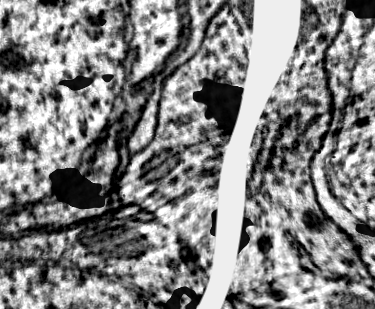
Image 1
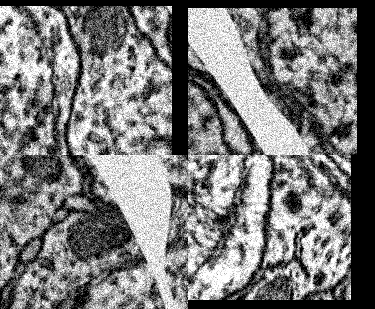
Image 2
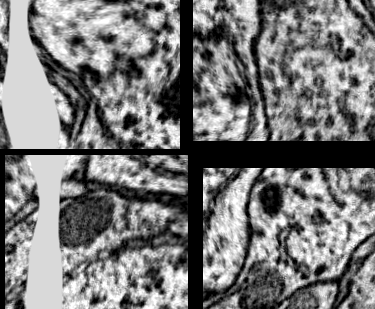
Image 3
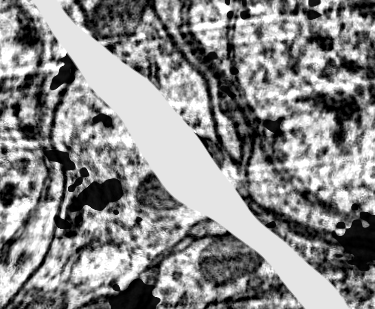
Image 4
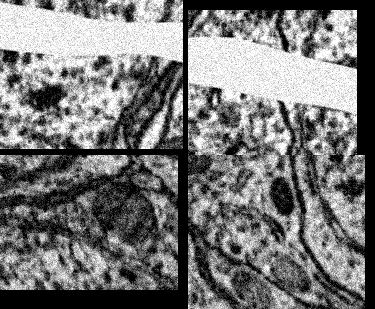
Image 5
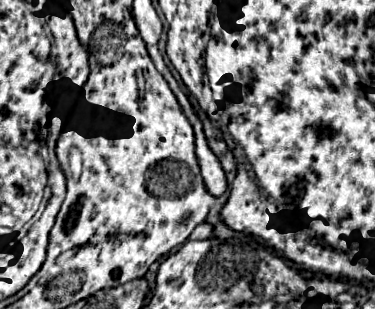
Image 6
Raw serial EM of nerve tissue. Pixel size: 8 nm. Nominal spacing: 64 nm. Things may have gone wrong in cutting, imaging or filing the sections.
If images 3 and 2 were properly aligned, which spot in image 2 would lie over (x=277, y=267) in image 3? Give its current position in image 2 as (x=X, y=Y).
(x=288, y=268)

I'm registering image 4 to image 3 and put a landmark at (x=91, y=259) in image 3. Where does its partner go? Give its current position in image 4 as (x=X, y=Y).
(x=237, y=293)

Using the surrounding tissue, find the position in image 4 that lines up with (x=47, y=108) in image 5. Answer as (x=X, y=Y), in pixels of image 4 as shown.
(x=337, y=122)

